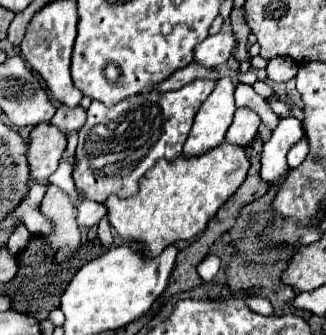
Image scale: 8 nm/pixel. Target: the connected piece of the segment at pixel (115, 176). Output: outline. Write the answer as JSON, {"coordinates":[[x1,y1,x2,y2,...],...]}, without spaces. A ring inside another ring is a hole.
{"coordinates":[[192,80,180,90,142,92,128,96,112,108,94,100,86,110,86,124,78,132,74,184,90,200,104,204,110,194,120,198,138,192,140,178,154,168,158,160,176,160,192,128,200,104,214,90,214,80]]}

